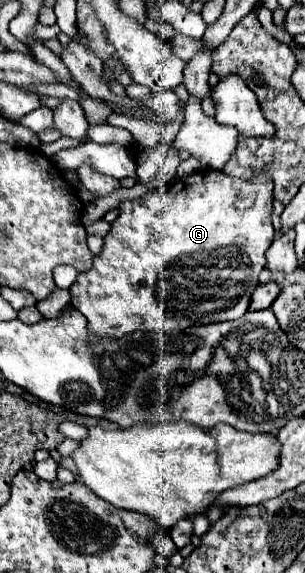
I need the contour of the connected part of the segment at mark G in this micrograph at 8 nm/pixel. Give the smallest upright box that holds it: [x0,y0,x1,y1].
[71,169,275,339]

